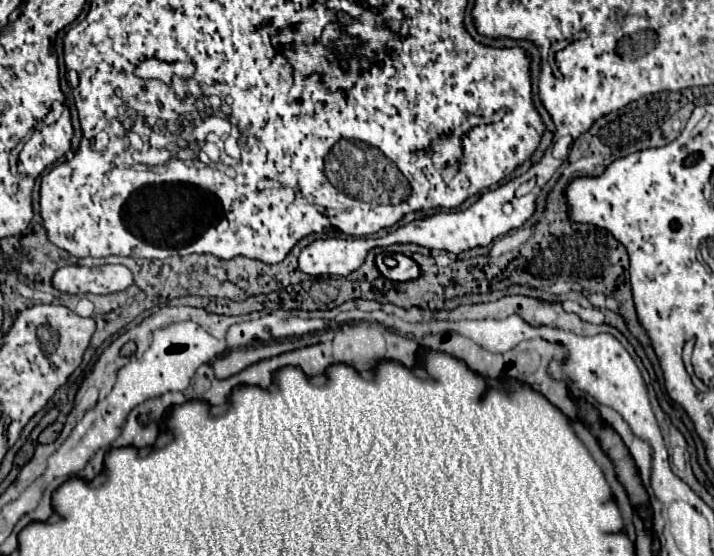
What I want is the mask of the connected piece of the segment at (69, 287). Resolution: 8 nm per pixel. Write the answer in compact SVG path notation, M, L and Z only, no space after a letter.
M104 264L96 268L64 266L54 278L54 288L68 294L110 294L134 284L132 272L122 264Z

